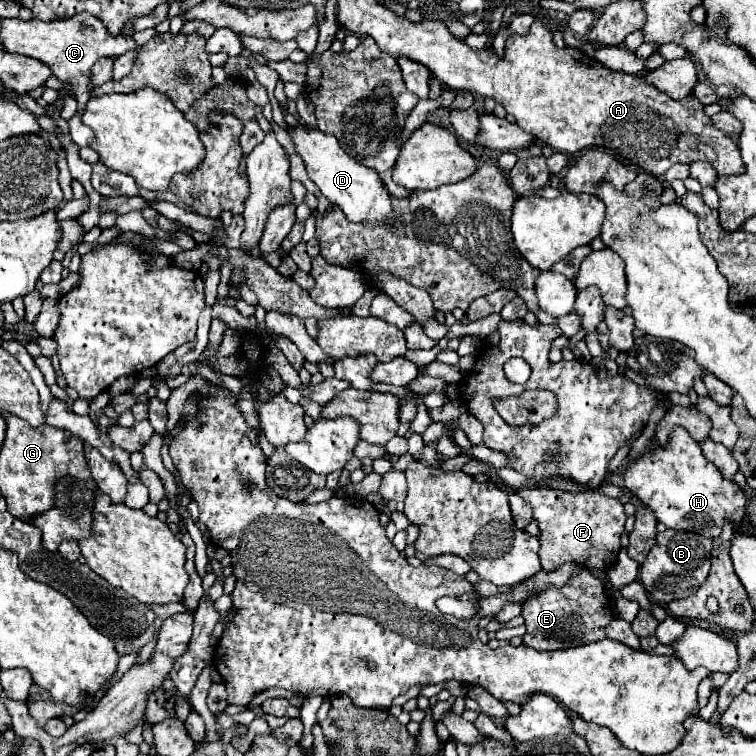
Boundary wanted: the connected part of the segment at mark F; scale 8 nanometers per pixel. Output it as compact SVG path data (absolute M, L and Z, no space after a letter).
M524 488L520 496L532 506L534 520L540 526L540 562L546 572L554 572L562 564L606 570L616 562L626 522L624 506L618 500L600 492L570 494L550 488Z

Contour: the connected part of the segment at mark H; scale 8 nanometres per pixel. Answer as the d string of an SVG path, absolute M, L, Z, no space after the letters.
M674 428L666 448L650 450L632 460L624 472L624 488L638 496L666 528L698 532L710 540L722 534L724 522L738 526L746 514L746 496L736 482L722 478L718 468L702 456L702 448L684 428Z

